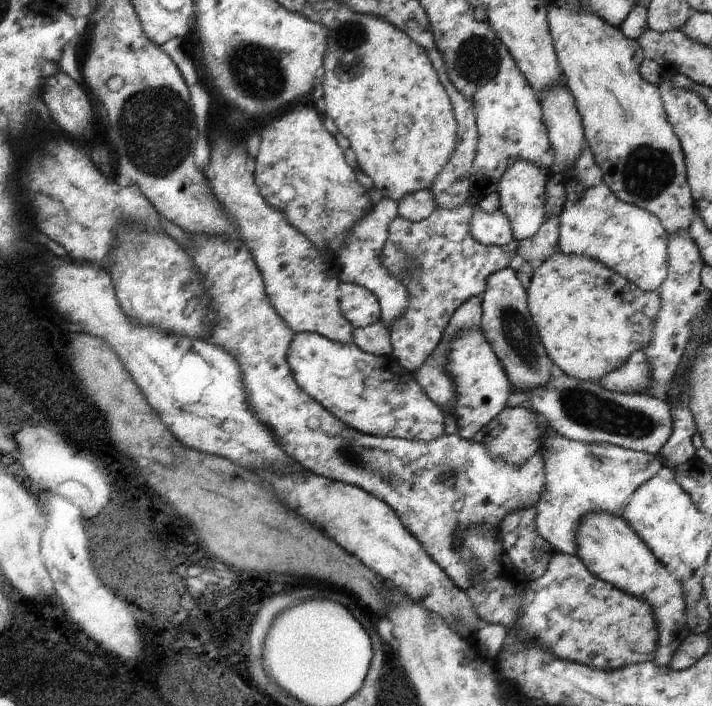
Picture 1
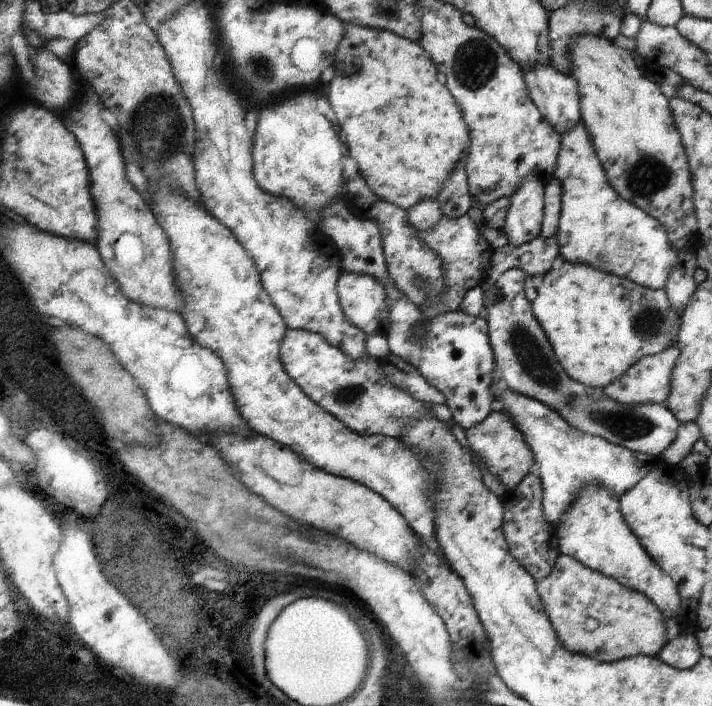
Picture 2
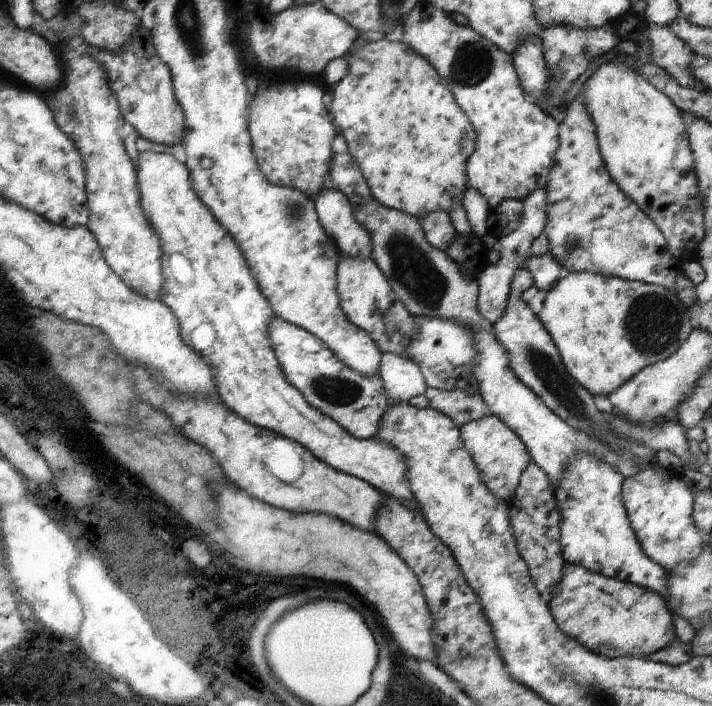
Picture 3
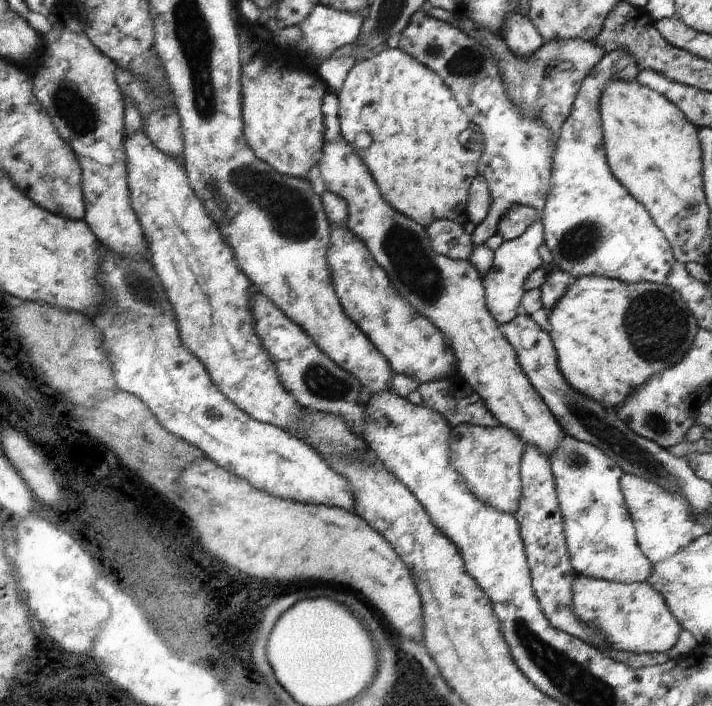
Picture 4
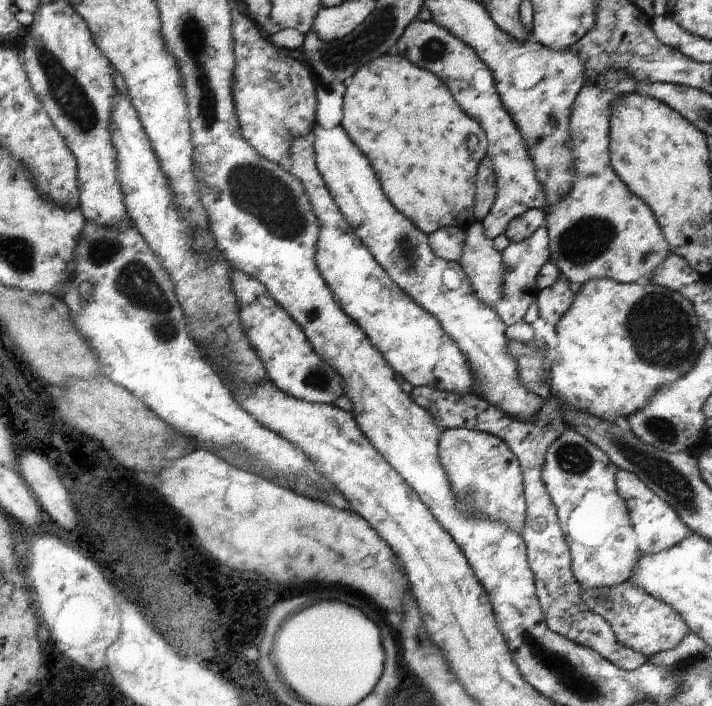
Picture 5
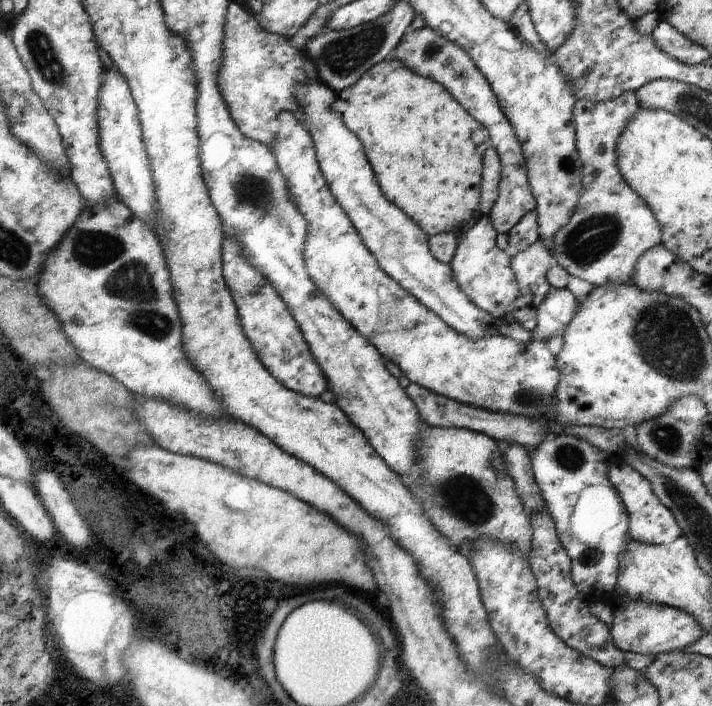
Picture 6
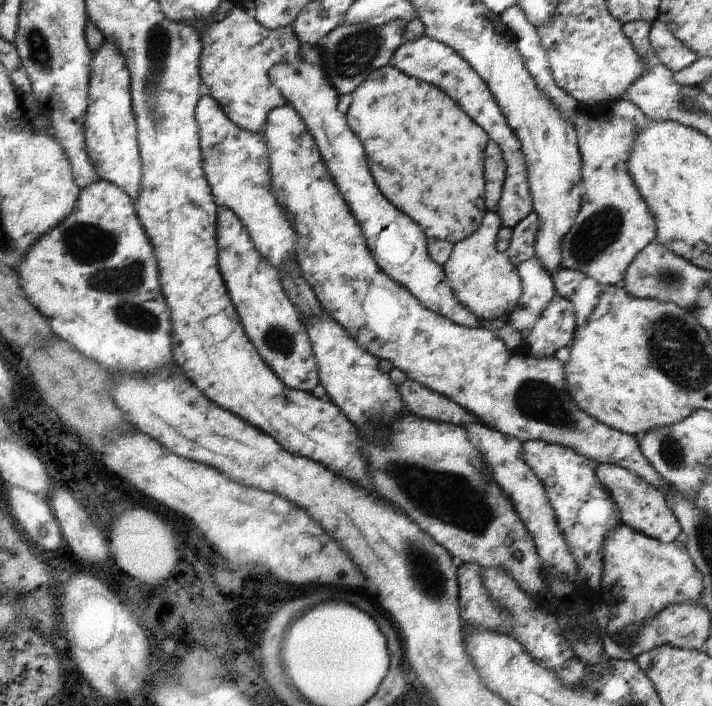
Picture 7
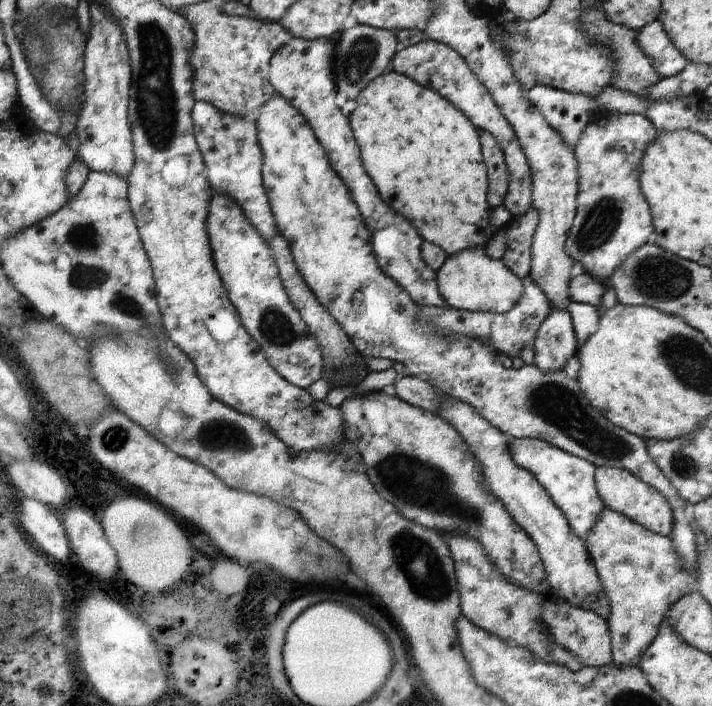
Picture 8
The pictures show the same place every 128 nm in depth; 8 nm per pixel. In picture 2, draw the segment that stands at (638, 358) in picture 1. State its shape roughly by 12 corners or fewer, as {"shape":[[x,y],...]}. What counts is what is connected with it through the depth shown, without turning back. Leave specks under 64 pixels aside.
{"shape":[[676,345],[643,356],[602,388],[625,406],[664,404]]}

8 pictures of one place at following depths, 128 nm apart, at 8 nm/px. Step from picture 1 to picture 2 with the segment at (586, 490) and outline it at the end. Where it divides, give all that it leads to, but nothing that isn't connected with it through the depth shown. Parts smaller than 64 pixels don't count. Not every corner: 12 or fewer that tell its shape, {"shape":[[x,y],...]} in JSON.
{"shape":[[496,377],[494,405],[539,466],[559,517],[591,482],[619,499],[658,457],[581,434]]}

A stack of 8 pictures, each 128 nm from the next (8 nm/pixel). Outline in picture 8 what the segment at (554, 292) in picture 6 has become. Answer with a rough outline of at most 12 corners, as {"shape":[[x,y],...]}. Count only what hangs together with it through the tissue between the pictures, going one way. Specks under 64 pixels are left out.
{"shape":[[551,310],[535,332],[533,362],[559,372],[575,357],[569,313]]}

